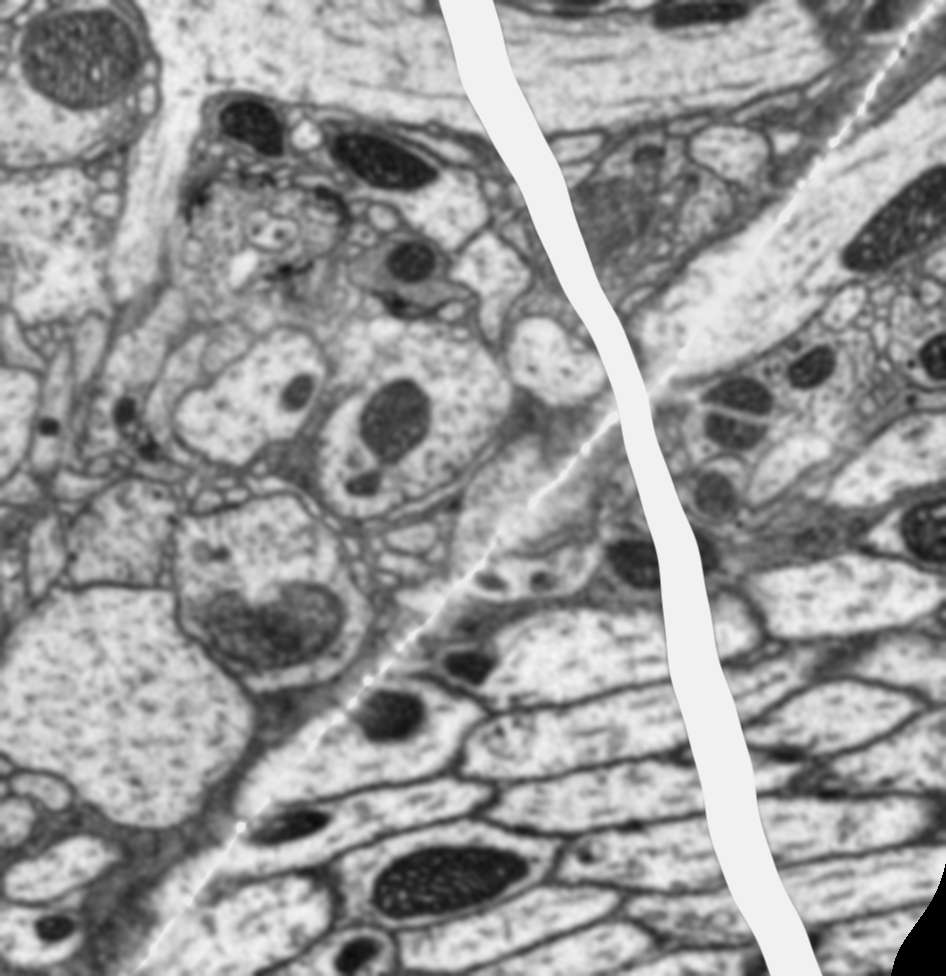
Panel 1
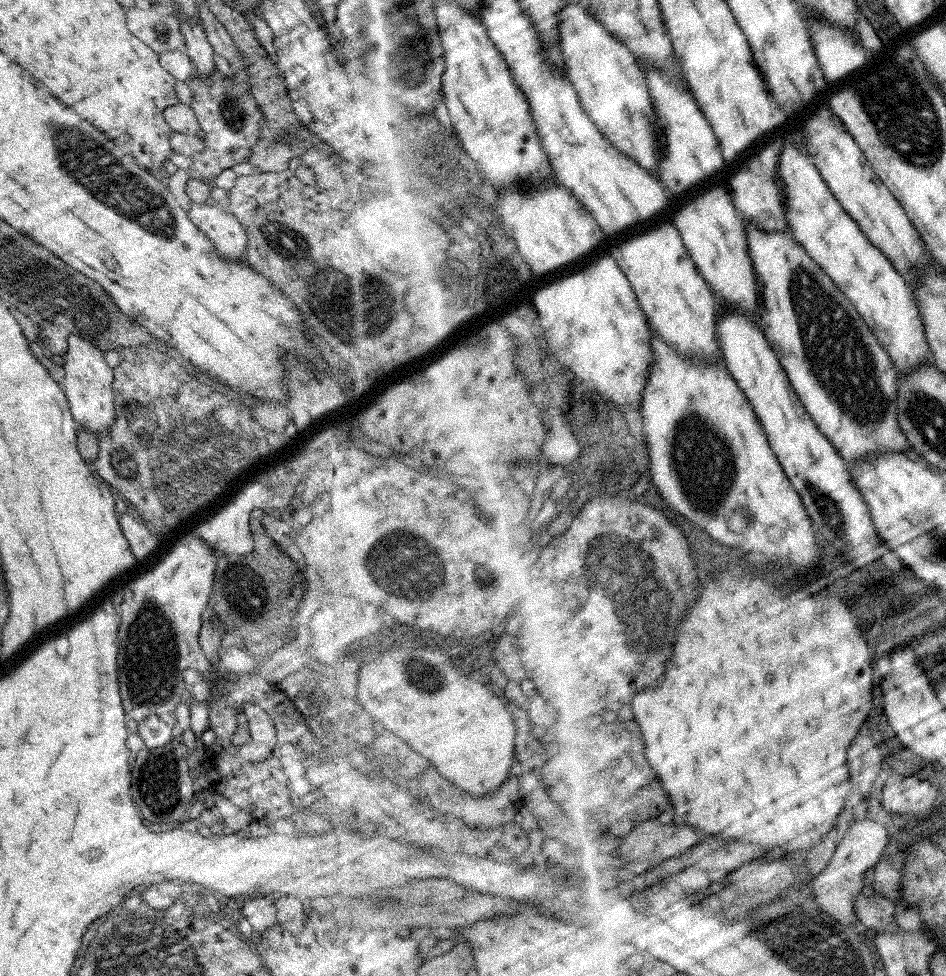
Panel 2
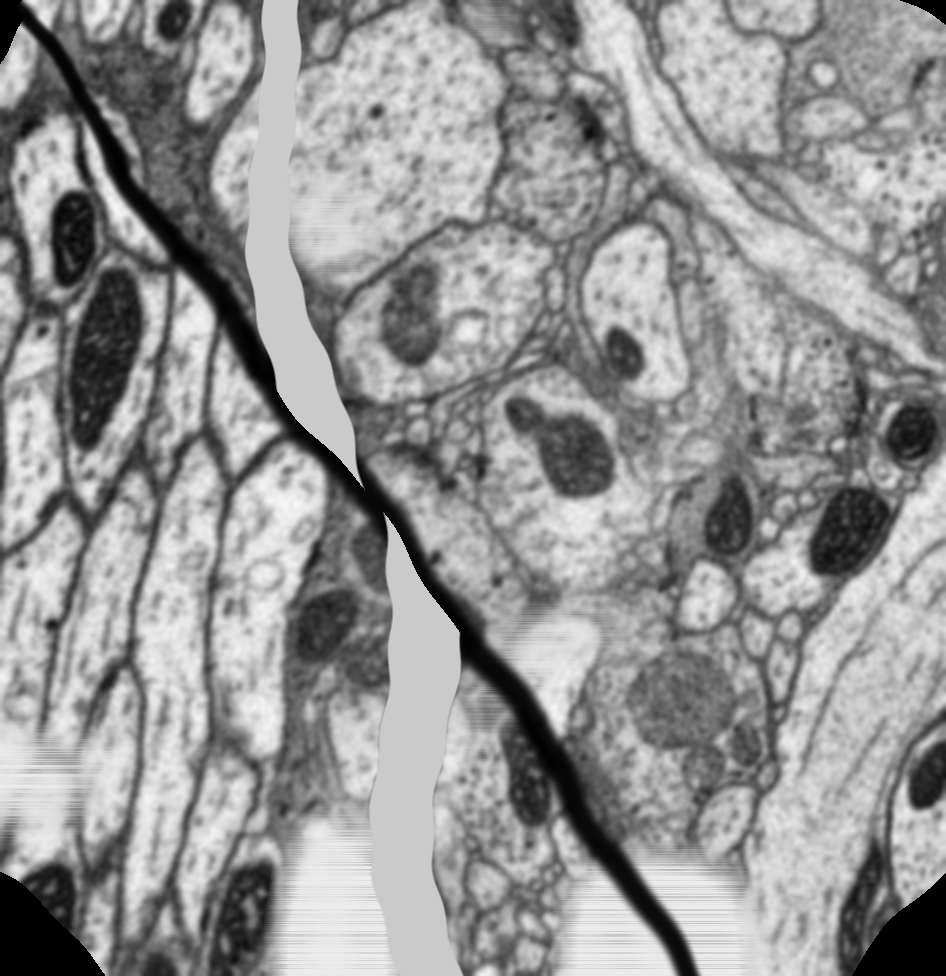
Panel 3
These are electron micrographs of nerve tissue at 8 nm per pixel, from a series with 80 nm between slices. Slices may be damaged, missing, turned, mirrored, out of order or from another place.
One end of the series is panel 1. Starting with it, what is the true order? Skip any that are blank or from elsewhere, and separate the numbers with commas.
1, 2, 3

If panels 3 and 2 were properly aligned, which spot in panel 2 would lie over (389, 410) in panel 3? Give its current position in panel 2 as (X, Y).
(586, 495)

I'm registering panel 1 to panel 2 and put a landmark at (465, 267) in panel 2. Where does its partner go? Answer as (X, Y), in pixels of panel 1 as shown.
(724, 526)

